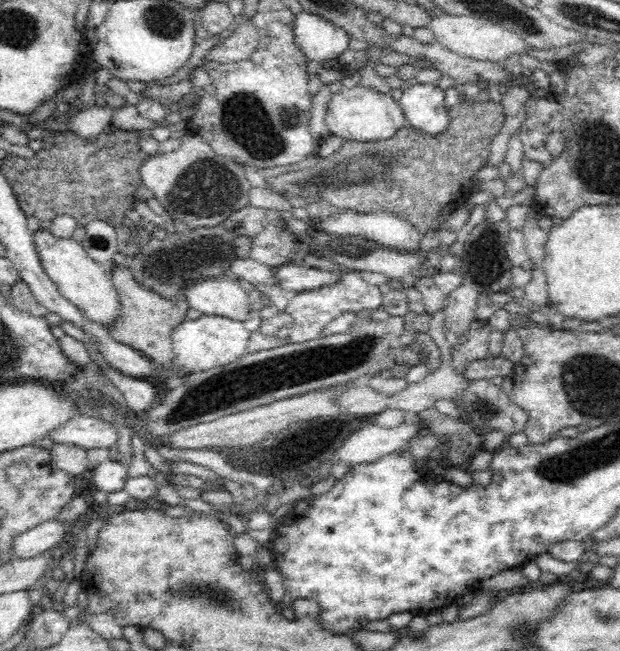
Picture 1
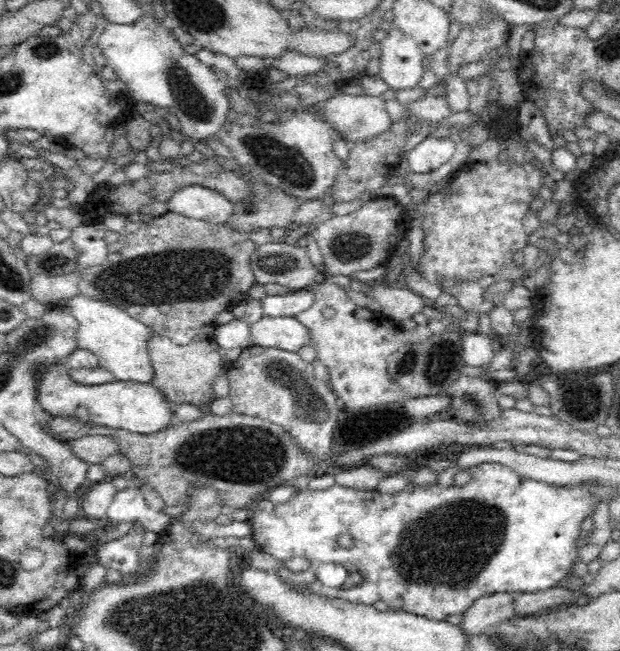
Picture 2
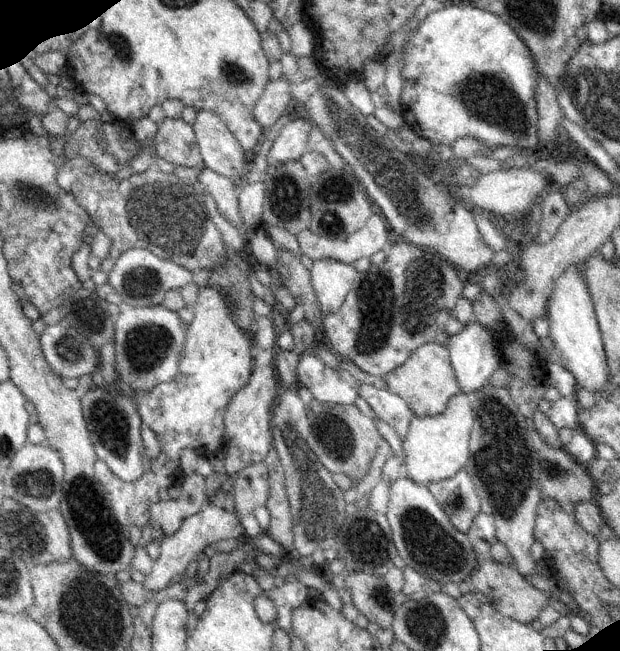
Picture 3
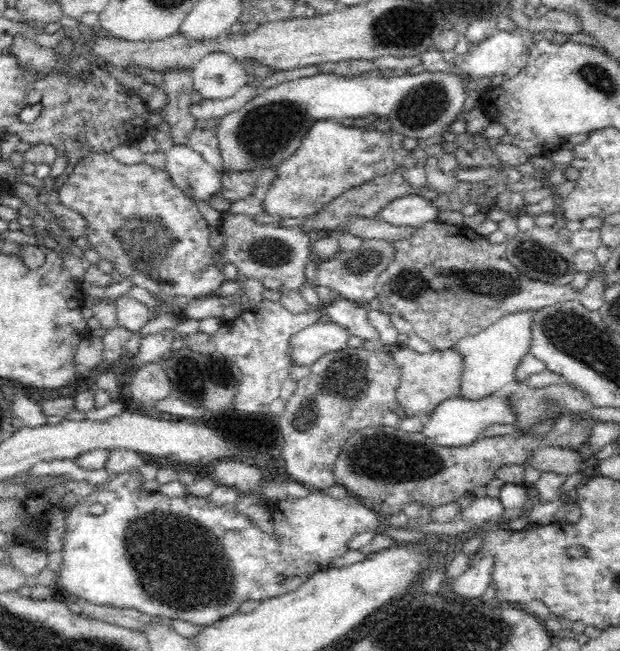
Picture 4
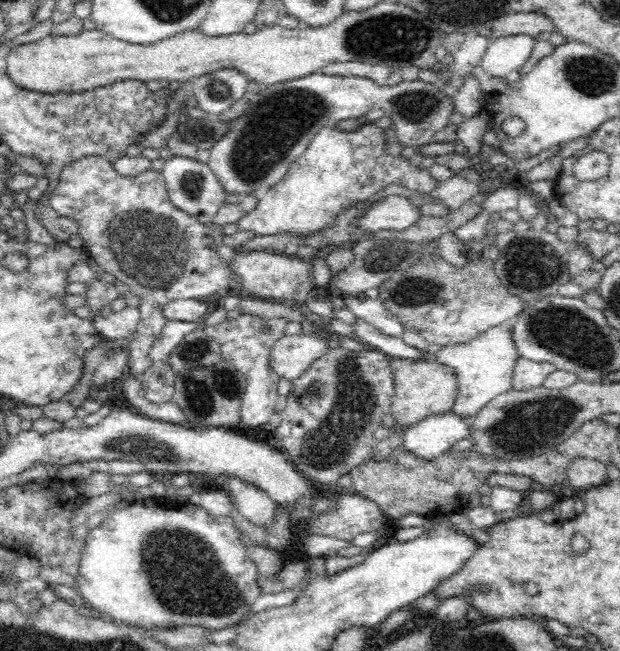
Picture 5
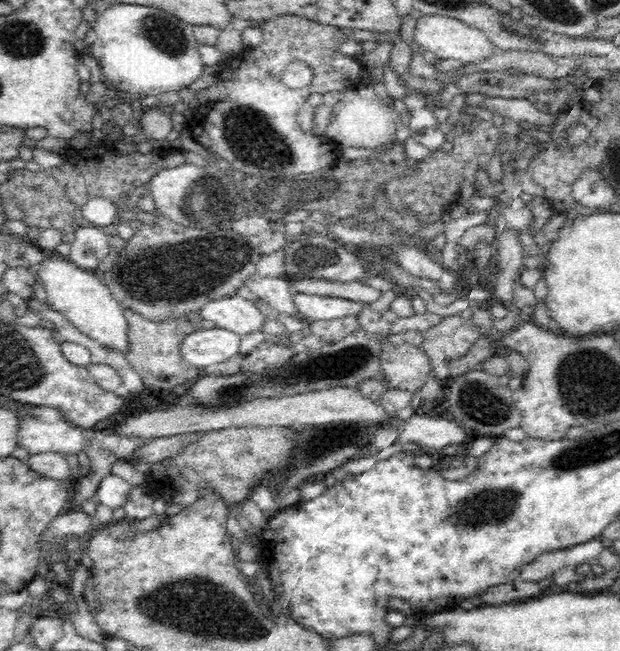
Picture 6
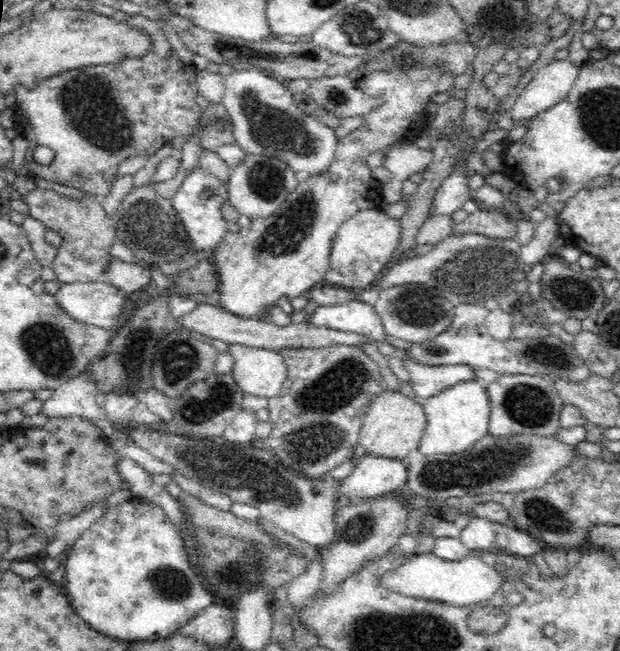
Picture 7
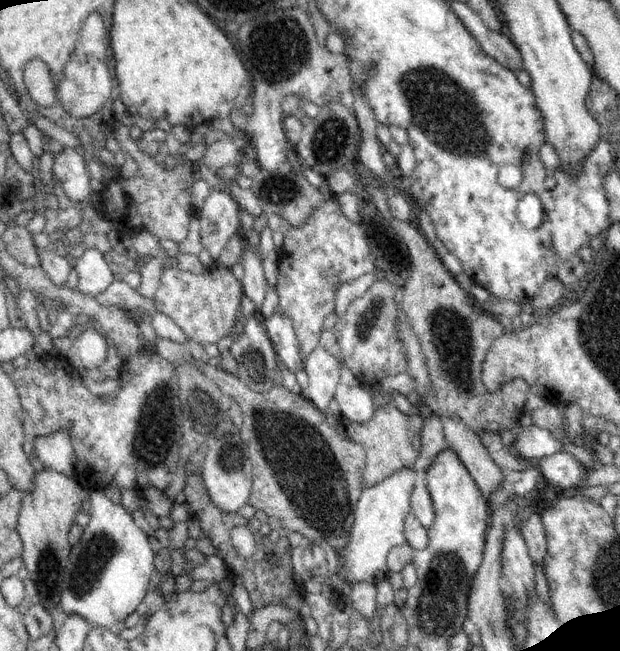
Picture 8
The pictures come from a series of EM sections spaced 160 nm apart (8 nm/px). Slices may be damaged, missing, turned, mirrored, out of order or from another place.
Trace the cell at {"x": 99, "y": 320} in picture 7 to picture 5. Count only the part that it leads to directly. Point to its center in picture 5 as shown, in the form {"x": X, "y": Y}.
{"x": 123, "y": 325}

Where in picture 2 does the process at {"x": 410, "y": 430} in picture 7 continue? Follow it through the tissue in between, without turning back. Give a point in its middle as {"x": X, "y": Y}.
{"x": 183, "y": 373}

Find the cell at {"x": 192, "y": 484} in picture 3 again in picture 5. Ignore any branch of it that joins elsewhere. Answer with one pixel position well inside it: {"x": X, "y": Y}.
{"x": 278, "y": 123}

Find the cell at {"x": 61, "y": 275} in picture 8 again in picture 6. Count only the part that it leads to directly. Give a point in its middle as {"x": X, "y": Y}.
{"x": 521, "y": 110}

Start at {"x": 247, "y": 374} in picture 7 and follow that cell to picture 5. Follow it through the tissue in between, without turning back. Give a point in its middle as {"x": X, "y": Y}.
{"x": 291, "y": 355}

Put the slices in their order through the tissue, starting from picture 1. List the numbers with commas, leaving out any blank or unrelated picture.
1, 6, 8, 2, 4, 5, 3, 7

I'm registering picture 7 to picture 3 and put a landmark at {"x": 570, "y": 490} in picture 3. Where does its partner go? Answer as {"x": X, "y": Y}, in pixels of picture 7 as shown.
{"x": 555, "y": 511}

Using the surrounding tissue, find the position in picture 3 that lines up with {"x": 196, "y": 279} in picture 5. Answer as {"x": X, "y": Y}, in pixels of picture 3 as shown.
{"x": 216, "y": 247}

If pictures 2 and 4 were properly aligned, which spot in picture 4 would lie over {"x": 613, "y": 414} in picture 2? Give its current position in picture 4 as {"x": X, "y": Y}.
{"x": 6, "y": 414}

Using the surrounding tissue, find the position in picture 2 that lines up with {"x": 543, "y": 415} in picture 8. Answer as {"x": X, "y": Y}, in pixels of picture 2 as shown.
{"x": 145, "y": 513}

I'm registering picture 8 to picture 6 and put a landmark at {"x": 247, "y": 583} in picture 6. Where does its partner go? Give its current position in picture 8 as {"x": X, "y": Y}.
{"x": 567, "y": 294}

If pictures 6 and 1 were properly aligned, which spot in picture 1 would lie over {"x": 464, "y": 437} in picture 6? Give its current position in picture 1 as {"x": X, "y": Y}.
{"x": 461, "y": 442}

